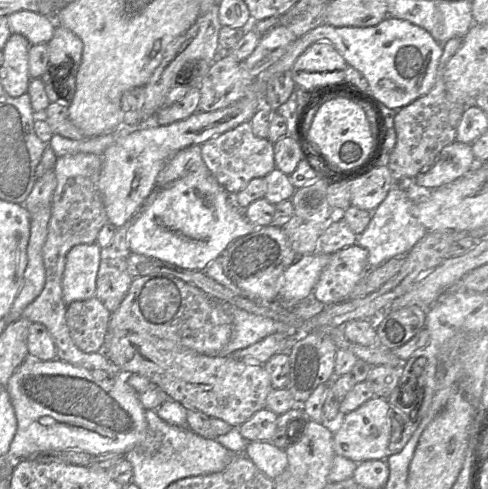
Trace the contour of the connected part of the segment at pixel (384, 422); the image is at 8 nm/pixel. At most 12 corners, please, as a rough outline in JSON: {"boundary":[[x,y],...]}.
{"boundary":[[373,397],[340,417],[333,448],[354,462],[386,460],[391,407]]}

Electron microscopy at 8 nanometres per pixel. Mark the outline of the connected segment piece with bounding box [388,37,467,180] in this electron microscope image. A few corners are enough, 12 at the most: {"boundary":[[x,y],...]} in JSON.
{"boundary":[[463,38],[442,44],[433,88],[397,111],[388,164],[414,179],[456,141],[467,105],[448,101],[443,75]]}

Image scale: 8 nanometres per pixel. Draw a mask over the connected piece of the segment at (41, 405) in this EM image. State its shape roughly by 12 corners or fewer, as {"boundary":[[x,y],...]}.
{"boundary":[[28,356],[9,456],[155,450],[128,373]]}

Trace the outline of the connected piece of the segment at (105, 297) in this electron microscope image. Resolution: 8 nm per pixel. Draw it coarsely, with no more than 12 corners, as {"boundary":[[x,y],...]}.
{"boundary":[[155,187],[137,213],[101,248],[96,297],[111,314],[133,281],[128,232],[155,200]]}

